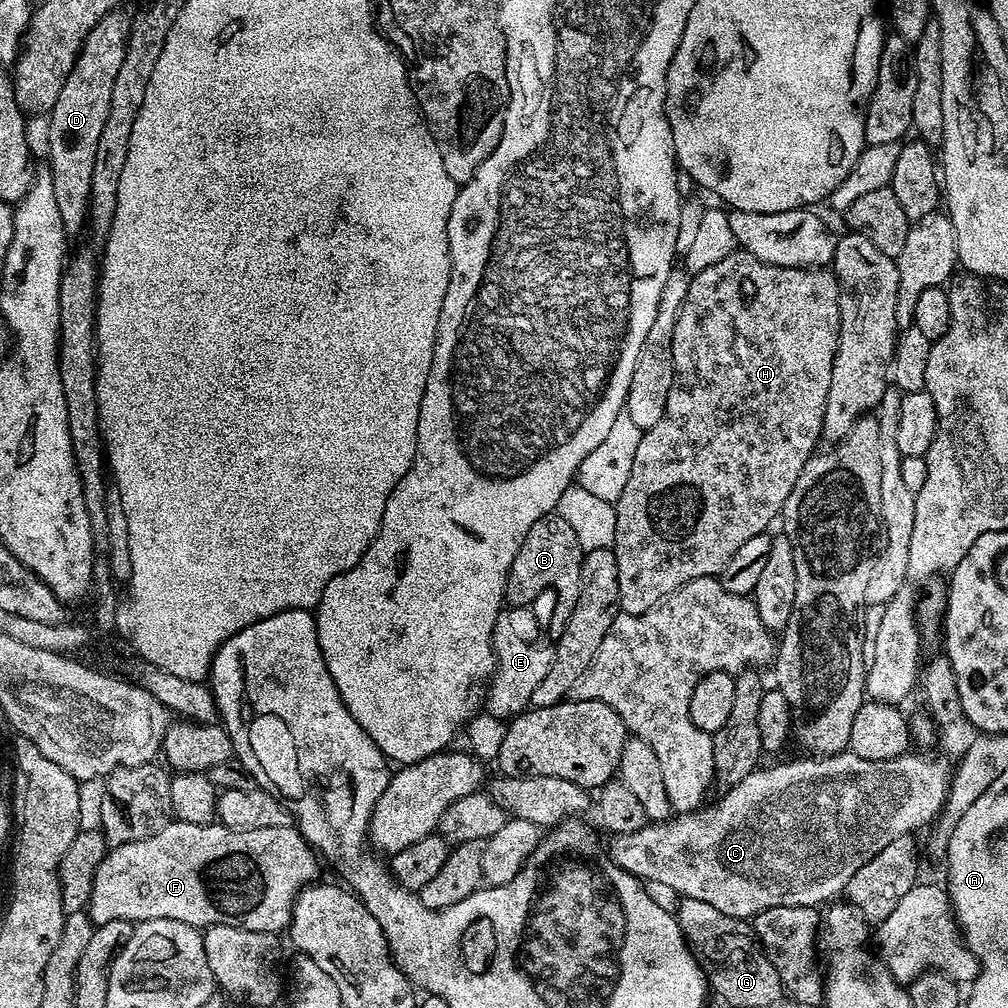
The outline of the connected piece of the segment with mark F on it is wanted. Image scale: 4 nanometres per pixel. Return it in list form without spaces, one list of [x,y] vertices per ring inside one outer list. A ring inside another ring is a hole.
[[[176,820],[165,826],[158,834],[154,834],[145,840],[130,842],[129,844],[115,845],[105,855],[103,862],[96,867],[96,877],[92,883],[92,893],[88,899],[87,914],[92,919],[93,925],[99,926],[111,920],[130,920],[139,922],[141,920],[177,920],[186,922],[194,928],[201,930],[213,928],[214,926],[230,926],[242,930],[254,930],[255,932],[271,932],[280,934],[287,929],[292,922],[292,905],[295,904],[301,888],[313,883],[316,876],[316,860],[313,849],[304,841],[303,836],[295,827],[285,826],[283,828],[259,828],[249,832],[235,832],[225,828],[219,822],[211,824],[187,824]]]

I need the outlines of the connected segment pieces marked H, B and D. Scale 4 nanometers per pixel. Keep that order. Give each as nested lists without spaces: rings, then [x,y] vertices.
[[[743,250],[730,253],[722,258],[722,262],[706,266],[706,270],[695,273],[689,279],[688,293],[677,314],[672,336],[673,365],[679,382],[670,390],[665,413],[658,424],[643,433],[635,451],[629,482],[614,504],[617,518],[614,551],[618,562],[618,594],[623,615],[637,616],[658,606],[667,596],[686,586],[686,582],[694,582],[703,576],[719,577],[726,562],[738,554],[738,546],[750,542],[750,538],[765,535],[772,519],[775,516],[777,519],[783,513],[784,503],[790,498],[806,462],[817,451],[816,443],[822,440],[826,398],[832,385],[836,351],[840,349],[840,294],[840,285],[827,267],[787,268],[767,264]]]
[[[549,514],[538,518],[538,522],[534,522],[534,526],[530,526],[508,571],[508,585],[504,591],[507,603],[512,606],[532,606],[547,588],[553,588],[556,591],[556,605],[552,608],[552,636],[560,637],[565,622],[570,618],[568,566],[574,566],[574,564],[570,564],[570,560],[578,562],[576,566],[582,566],[584,553],[584,549],[578,542],[578,534],[574,534],[573,527],[566,522],[564,517]]]
[[[124,10],[107,12],[104,17],[90,30],[80,48],[78,58],[70,70],[70,78],[66,78],[66,86],[62,86],[62,94],[58,94],[58,102],[54,102],[48,120],[48,160],[47,167],[52,170],[54,182],[54,198],[58,201],[58,214],[62,214],[62,226],[69,237],[85,231],[89,223],[89,204],[91,202],[91,170],[94,168],[95,155],[98,149],[99,135],[106,125],[110,113],[111,94],[118,70],[122,68],[126,58],[128,38],[132,35],[134,20]]]

